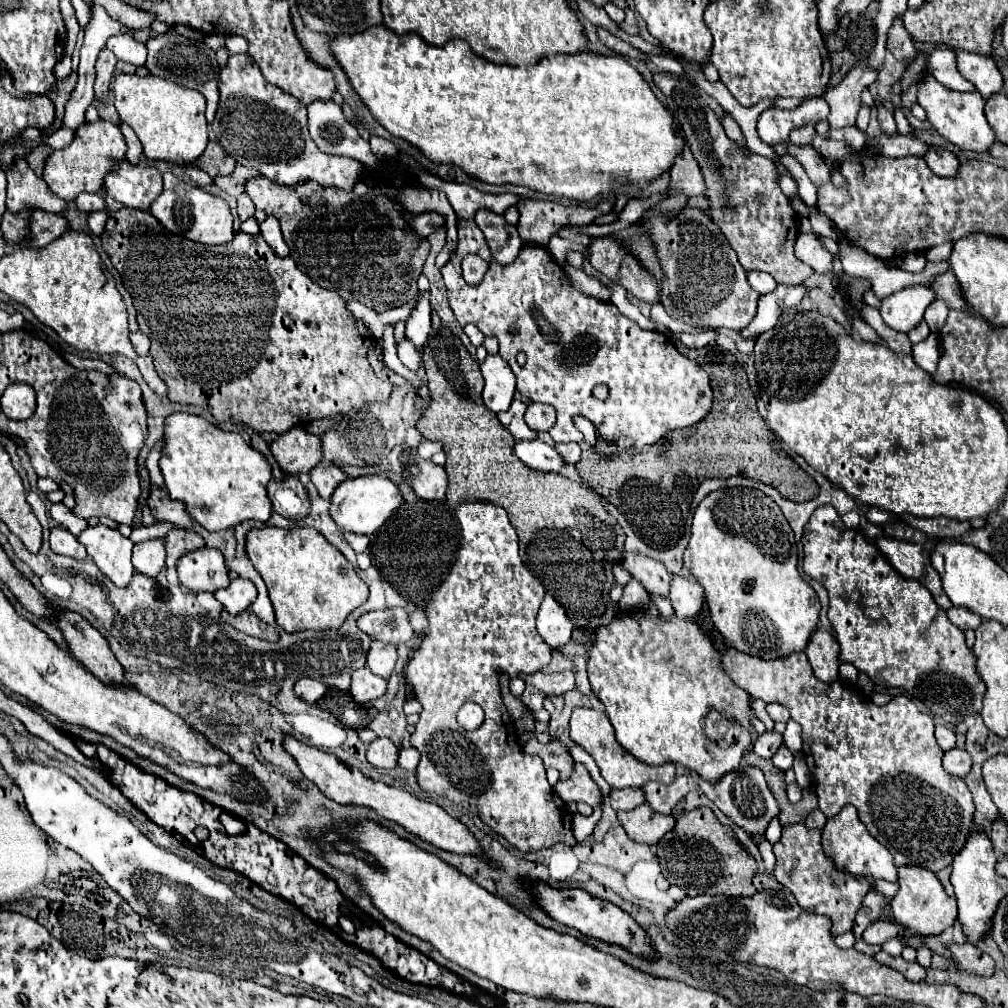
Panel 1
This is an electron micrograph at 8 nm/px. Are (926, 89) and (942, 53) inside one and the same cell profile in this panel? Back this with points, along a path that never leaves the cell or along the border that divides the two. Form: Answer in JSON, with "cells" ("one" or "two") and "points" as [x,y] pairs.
{"cells":"two","points":[[925,70],[947,88],[952,88],[959,92],[976,91]]}

